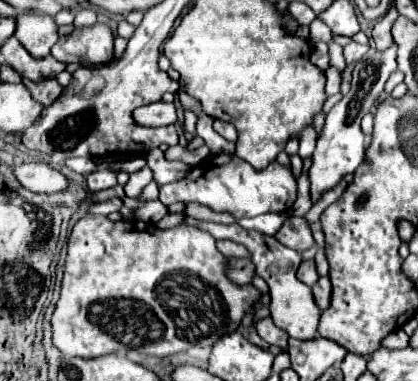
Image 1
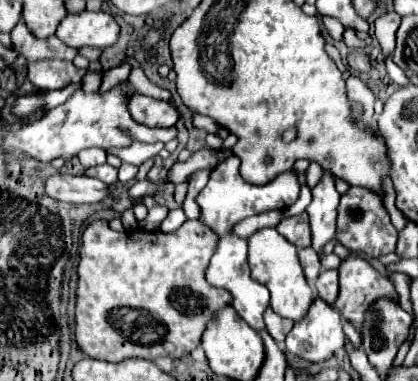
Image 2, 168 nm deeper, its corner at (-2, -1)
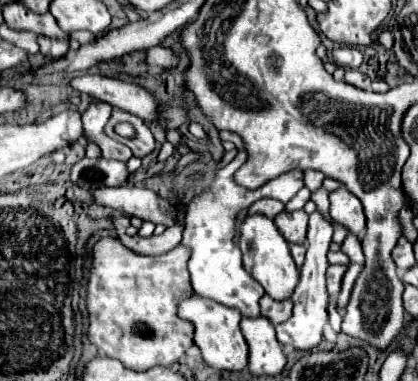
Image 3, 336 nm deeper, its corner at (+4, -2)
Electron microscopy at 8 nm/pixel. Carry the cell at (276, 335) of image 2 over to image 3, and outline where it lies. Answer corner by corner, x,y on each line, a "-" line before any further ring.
268,294
262,296
260,300
260,312
262,316
266,316
274,326
280,322
286,322
292,316
292,300
274,300

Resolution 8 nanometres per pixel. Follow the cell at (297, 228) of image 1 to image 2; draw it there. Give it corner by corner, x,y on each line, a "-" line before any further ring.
302,213
302,215
296,215
296,217
288,217
288,219
280,221
280,225
276,229
278,229
280,235
284,235
298,249
312,245
308,213

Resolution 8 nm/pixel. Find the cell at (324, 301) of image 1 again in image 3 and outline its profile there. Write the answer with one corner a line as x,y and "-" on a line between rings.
332,264
328,268
326,278
328,278
328,294
330,296
338,296
340,286
342,286
342,278
344,278
344,272
346,272
346,266
342,266
342,264

